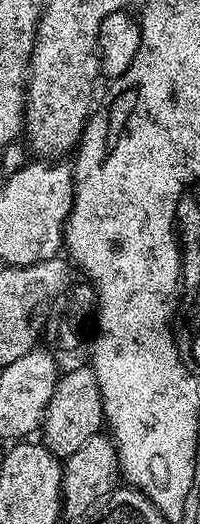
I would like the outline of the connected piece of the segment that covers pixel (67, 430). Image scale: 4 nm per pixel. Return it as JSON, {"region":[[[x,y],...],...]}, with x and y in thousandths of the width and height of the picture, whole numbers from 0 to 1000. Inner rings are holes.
{"region":[[[455,698],[365,708],[325,708],[285,721],[270,758],[250,758],[250,773],[220,790],[210,809],[210,844],[315,880],[345,876],[385,857],[410,857],[450,834],[505,828],[525,813],[510,750],[490,742],[490,719]]]}

